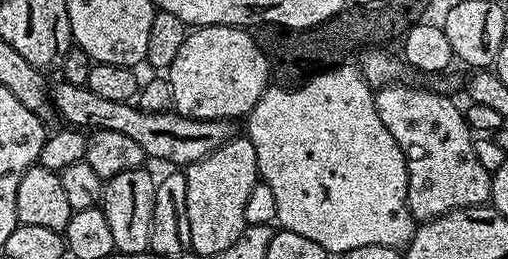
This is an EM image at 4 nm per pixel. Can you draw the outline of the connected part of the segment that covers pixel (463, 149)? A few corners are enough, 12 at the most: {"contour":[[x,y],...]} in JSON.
{"contour":[[423,87],[375,91],[416,221],[491,201],[466,114]]}

